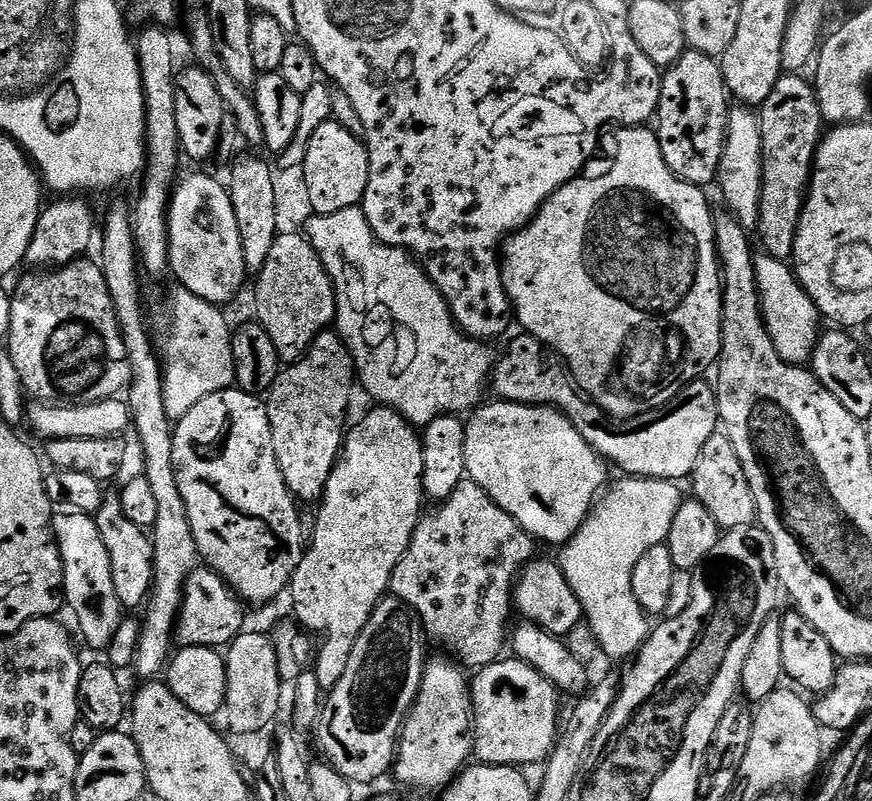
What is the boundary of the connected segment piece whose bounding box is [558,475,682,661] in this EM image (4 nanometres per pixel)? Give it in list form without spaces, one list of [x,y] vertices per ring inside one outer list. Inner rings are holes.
[[[630,475],[620,479],[624,480],[613,483],[597,499],[592,513],[563,545],[558,563],[581,600],[583,615],[592,623],[605,654],[612,660],[627,661],[639,652],[650,631],[649,617],[634,592],[634,566],[646,550],[667,541],[682,495],[675,480]]]

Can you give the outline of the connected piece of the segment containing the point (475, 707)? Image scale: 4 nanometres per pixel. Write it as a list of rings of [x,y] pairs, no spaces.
[[[511,659],[484,665],[470,680],[474,752],[482,764],[525,766],[547,761],[562,728],[557,686],[526,661]]]

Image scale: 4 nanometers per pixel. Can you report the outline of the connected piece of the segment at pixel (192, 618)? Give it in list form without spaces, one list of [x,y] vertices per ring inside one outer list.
[[[197,566],[184,584],[184,604],[180,607],[180,618],[176,625],[179,647],[206,646],[219,649],[230,645],[237,635],[245,631],[244,608],[245,601],[213,568]]]

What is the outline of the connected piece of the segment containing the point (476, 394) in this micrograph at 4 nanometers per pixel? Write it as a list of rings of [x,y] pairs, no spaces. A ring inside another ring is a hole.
[[[360,206],[338,210],[338,214],[309,215],[306,235],[328,267],[332,285],[336,288],[335,327],[356,360],[359,383],[362,388],[364,384],[377,405],[395,408],[409,424],[423,426],[439,416],[467,413],[481,403],[480,395],[484,388],[486,392],[494,367],[494,352],[492,356],[485,341],[467,336],[458,327],[444,295],[418,263],[417,257],[379,240]]]

